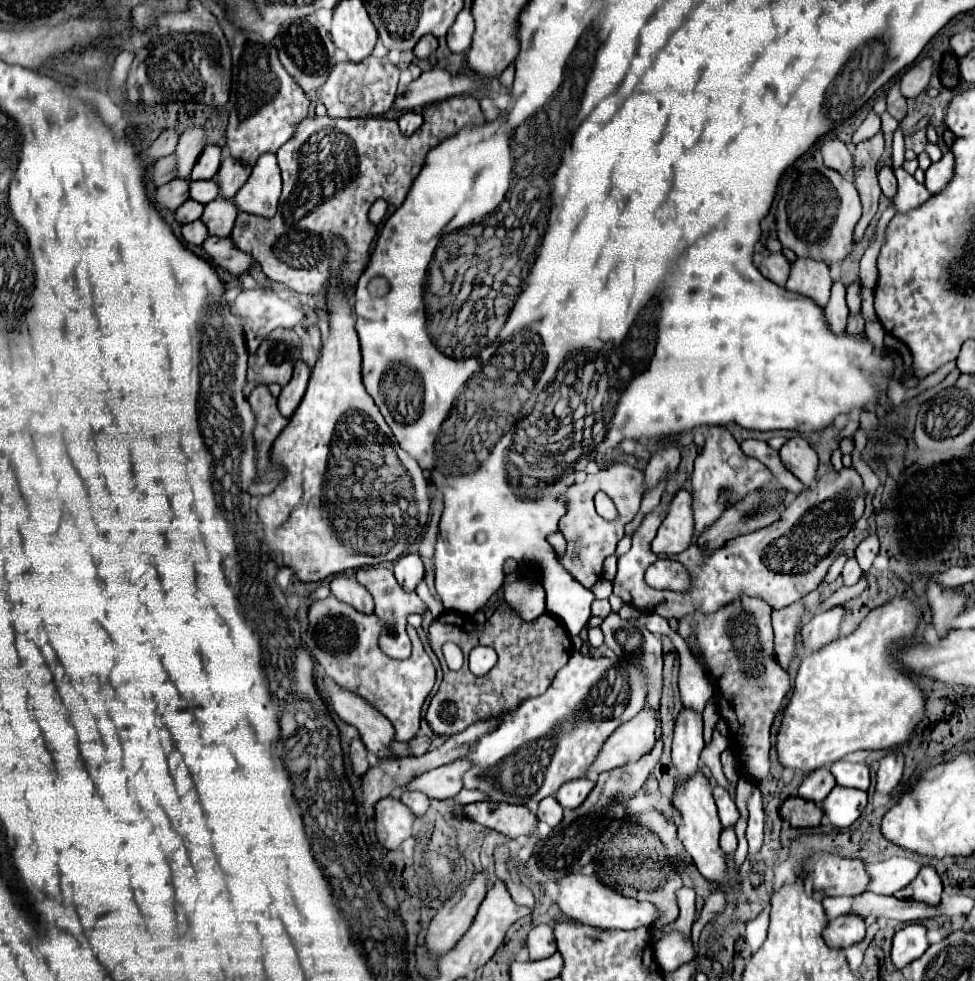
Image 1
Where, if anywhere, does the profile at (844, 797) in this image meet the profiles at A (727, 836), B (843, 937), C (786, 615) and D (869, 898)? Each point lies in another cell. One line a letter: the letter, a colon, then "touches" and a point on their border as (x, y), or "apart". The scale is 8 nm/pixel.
A: apart
B: apart
C: apart
D: apart

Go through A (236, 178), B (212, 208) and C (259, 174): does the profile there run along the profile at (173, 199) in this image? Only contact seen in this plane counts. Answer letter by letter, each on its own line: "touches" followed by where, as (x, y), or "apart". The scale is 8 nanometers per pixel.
A: apart
B: apart
C: apart

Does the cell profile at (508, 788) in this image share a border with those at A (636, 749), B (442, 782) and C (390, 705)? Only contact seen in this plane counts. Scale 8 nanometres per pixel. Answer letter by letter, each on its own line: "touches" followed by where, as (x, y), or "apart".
A: touches (611, 734)
B: touches (467, 771)
C: apart

